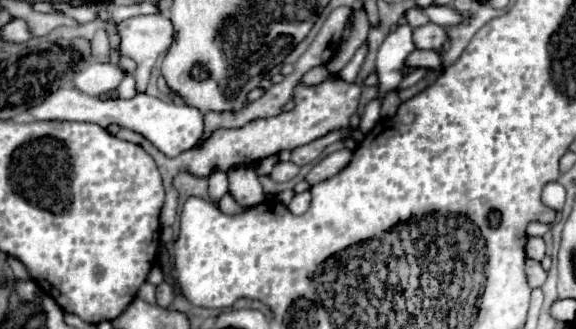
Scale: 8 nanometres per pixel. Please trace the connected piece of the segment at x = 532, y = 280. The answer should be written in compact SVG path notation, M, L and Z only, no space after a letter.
M527 259L527 279L529 279L529 287L541 287L547 279L547 273L543 271L539 261Z

